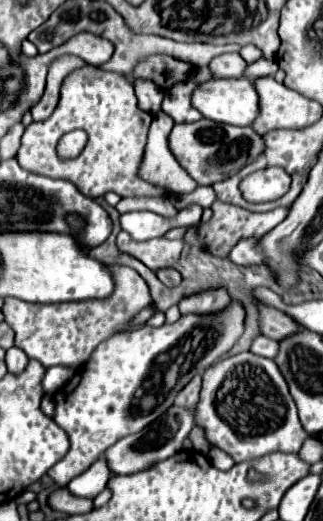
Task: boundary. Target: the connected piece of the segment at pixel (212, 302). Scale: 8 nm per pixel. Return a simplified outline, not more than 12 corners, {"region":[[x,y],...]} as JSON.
{"region":[[226,287],[184,297],[178,305],[190,311],[218,311],[230,303]]}

